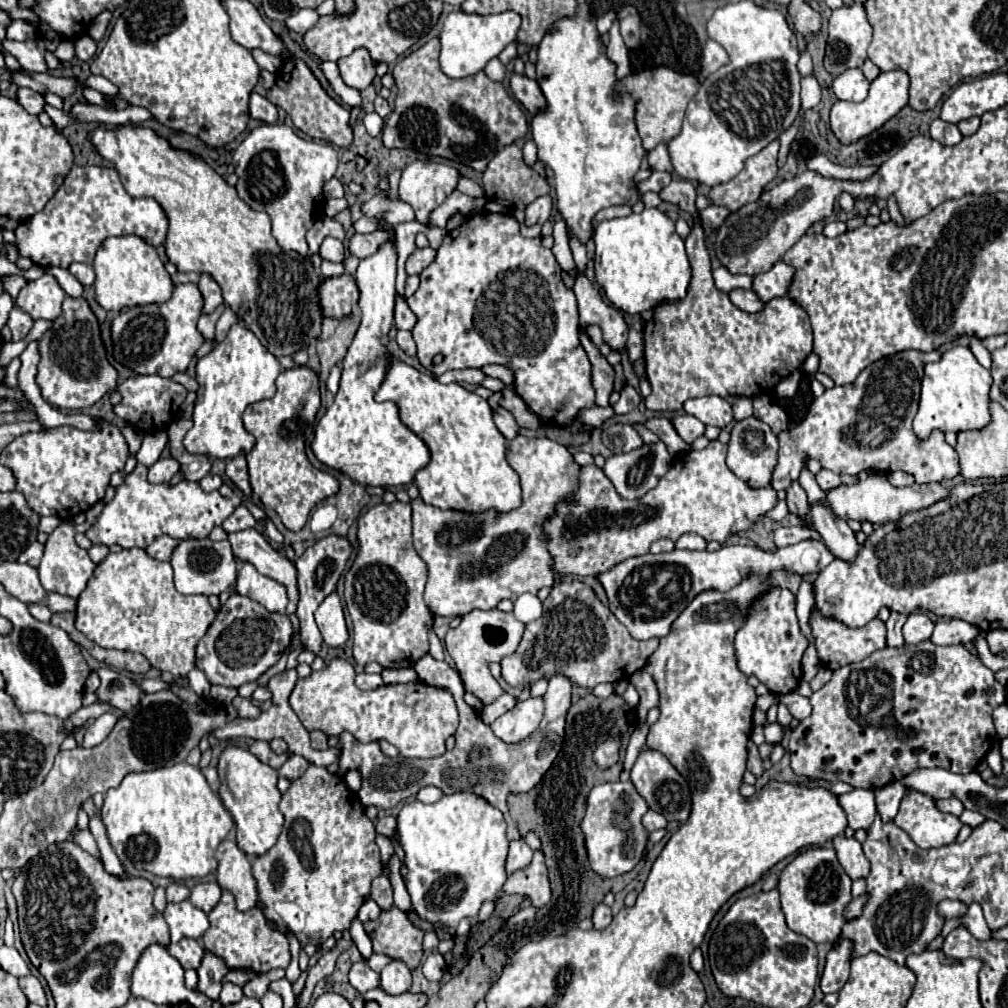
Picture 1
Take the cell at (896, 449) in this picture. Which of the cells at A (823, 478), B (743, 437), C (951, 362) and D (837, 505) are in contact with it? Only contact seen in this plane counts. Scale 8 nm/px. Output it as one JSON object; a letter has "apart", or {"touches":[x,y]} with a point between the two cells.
{"A":{"touches":[832,471]},"B":{"touches":[776,462]},"C":{"touches":[919,401]},"D":{"touches":[928,482]}}

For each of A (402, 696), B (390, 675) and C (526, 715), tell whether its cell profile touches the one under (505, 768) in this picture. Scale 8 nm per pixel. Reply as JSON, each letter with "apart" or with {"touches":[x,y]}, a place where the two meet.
{"A":{"touches":[451,694]},"B":{"touches":[415,672]},"C":{"touches":[524,738]}}

